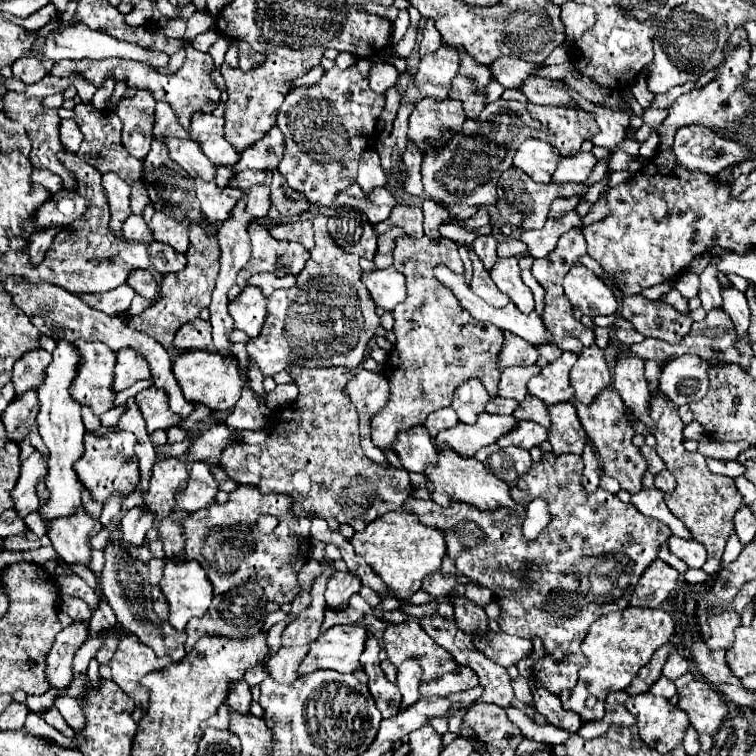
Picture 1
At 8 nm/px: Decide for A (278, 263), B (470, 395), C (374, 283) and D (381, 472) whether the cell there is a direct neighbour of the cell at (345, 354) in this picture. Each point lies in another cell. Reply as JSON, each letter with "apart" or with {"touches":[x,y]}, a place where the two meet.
{"A":{"touches":[307,260]},"B":"apart","C":{"touches":[367,289]},"D":{"touches":[321,367]}}

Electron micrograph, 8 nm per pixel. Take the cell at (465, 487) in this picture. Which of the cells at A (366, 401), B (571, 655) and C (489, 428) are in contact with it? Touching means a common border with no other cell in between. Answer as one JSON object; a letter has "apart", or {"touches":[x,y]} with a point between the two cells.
{"A":"apart","B":{"touches":[489,509]},"C":{"touches":[455,450]}}

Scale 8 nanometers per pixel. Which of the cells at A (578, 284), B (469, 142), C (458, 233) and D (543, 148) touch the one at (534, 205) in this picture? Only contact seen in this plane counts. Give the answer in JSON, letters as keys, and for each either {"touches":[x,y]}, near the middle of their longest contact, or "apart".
{"A":"apart","B":{"touches":[496,183]},"C":"apart","D":{"touches":[530,176]}}

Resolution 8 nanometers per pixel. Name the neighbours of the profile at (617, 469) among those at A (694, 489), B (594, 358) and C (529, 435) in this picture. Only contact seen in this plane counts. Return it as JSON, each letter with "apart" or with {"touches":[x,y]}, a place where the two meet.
{"A":{"touches":[629,421]},"B":{"touches":[594,397]},"C":"apart"}

